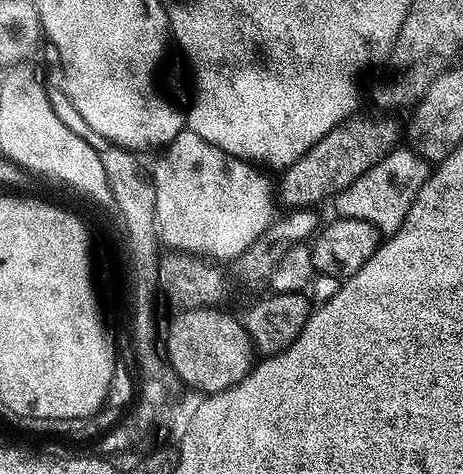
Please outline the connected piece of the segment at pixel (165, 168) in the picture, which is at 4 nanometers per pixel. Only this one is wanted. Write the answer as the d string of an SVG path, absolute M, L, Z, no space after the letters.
M183 130L178 133L178 137L174 137L174 141L170 141L168 146L159 152L160 160L156 163L156 168L151 168L152 184L156 186L156 226L154 228L159 242L165 243L165 248L174 251L189 251L191 255L202 255L206 259L225 261L224 259L239 260L240 254L248 248L258 236L260 236L266 228L272 223L274 212L272 212L272 199L274 203L274 187L268 184L268 179L263 170L257 169L253 164L248 163L244 159L234 157L230 153L226 153L222 149L218 149L214 145L210 145L206 141L202 141L202 137L198 137L198 133L190 130Z

